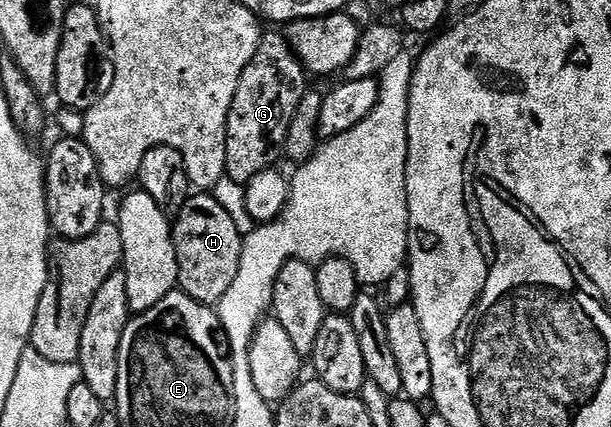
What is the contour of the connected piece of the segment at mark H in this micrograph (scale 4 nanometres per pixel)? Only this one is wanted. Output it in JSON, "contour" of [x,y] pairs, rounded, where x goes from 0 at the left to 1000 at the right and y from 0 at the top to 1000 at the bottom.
{"contour":[[[316,454],[288,499],[280,532],[295,681],[329,712],[352,717],[378,679],[378,660],[391,642],[398,555],[386,539],[378,501],[345,454]]]}

